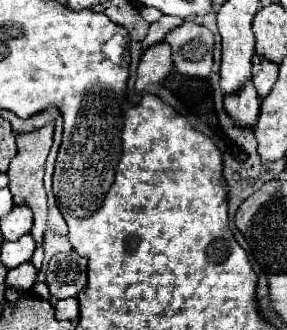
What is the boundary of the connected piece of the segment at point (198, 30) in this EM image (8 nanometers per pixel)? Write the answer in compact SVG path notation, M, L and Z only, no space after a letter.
M185 21L181 27L173 29L165 41L173 49L175 69L191 77L207 77L213 67L213 33L193 21Z

